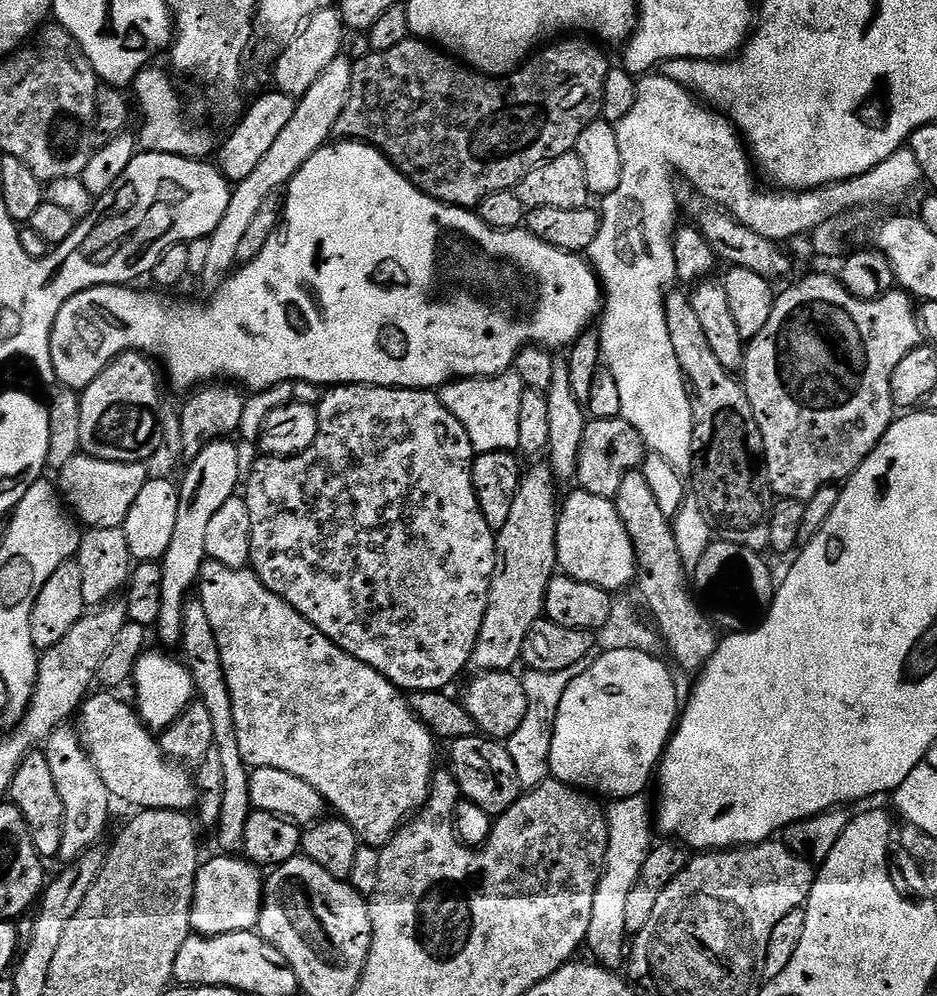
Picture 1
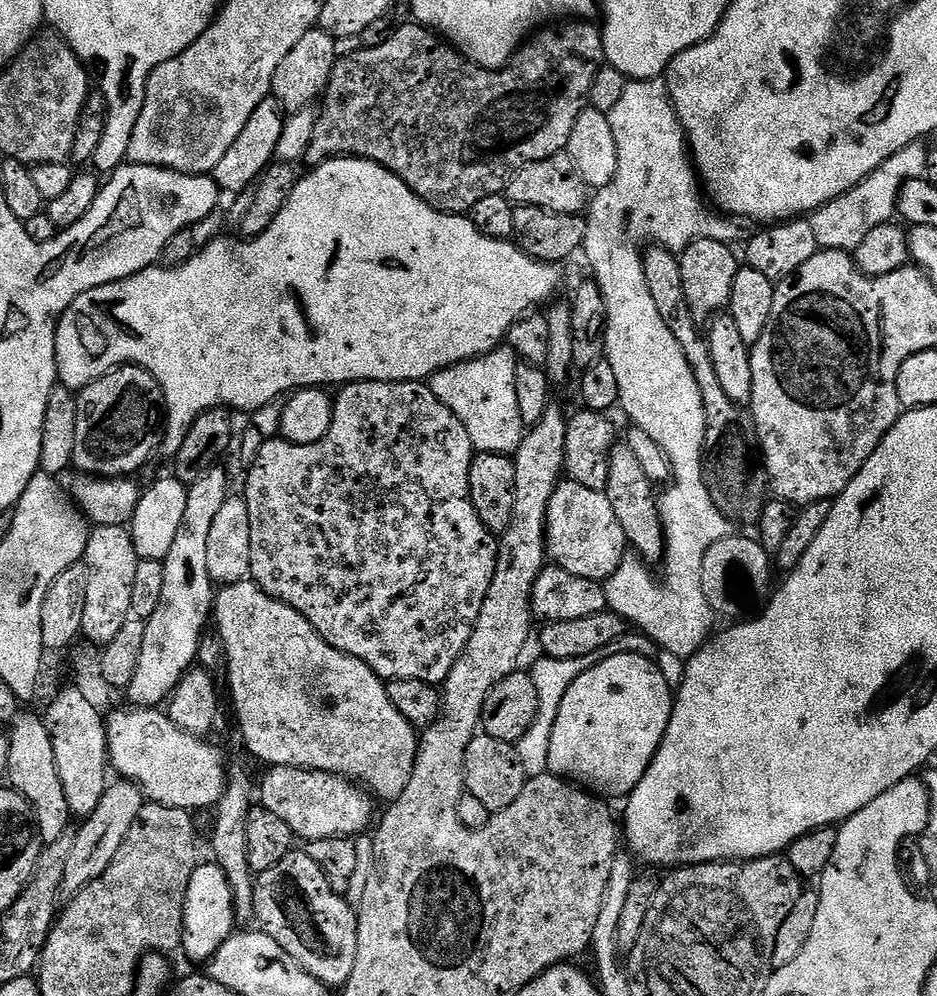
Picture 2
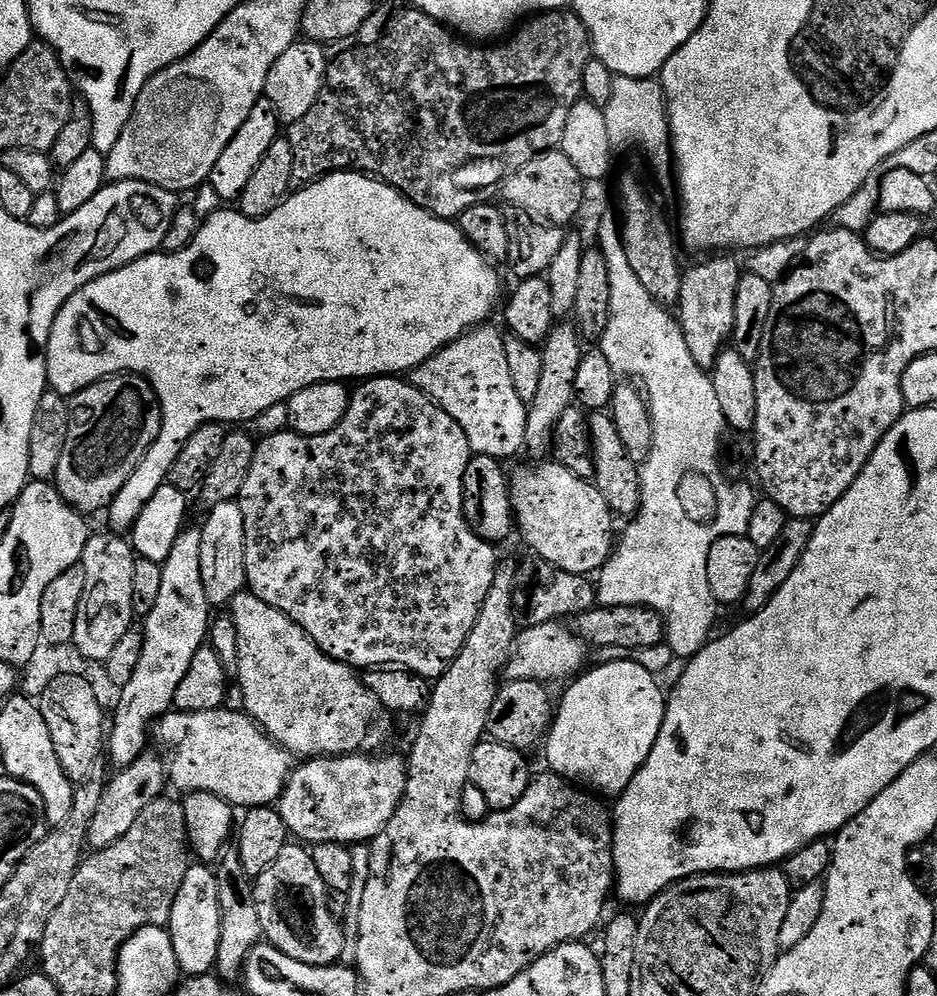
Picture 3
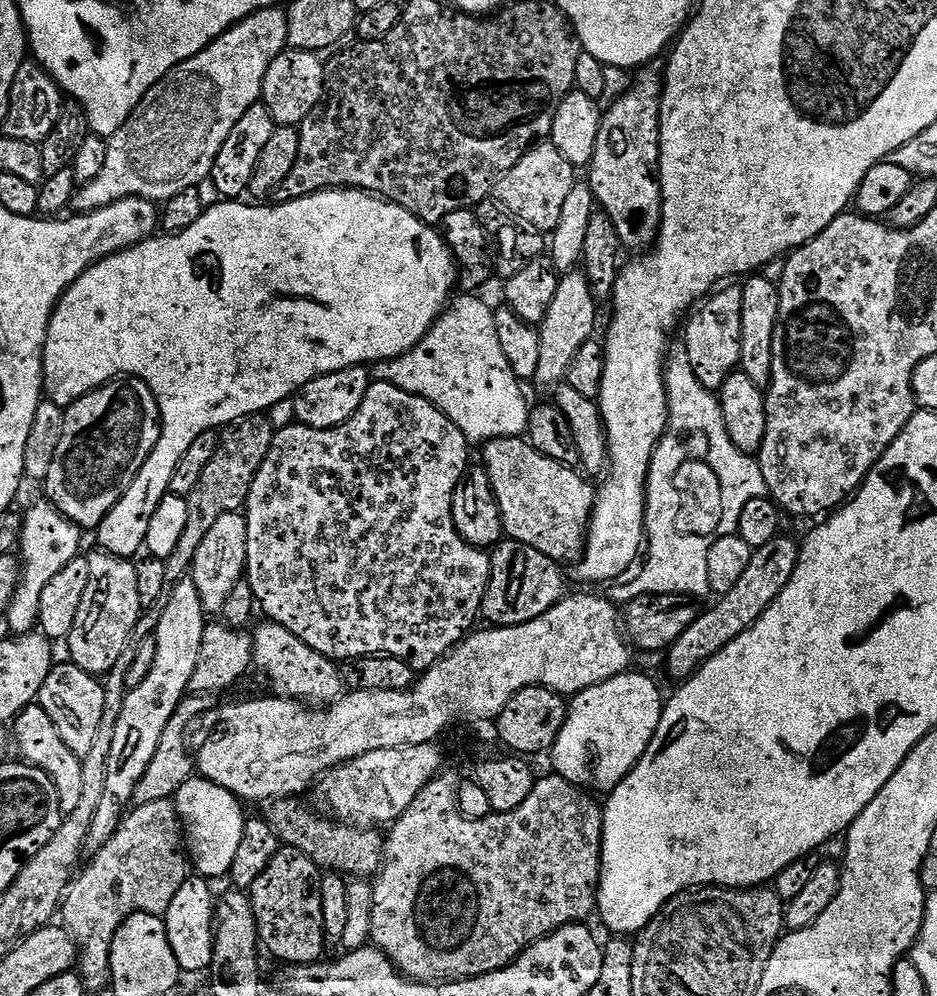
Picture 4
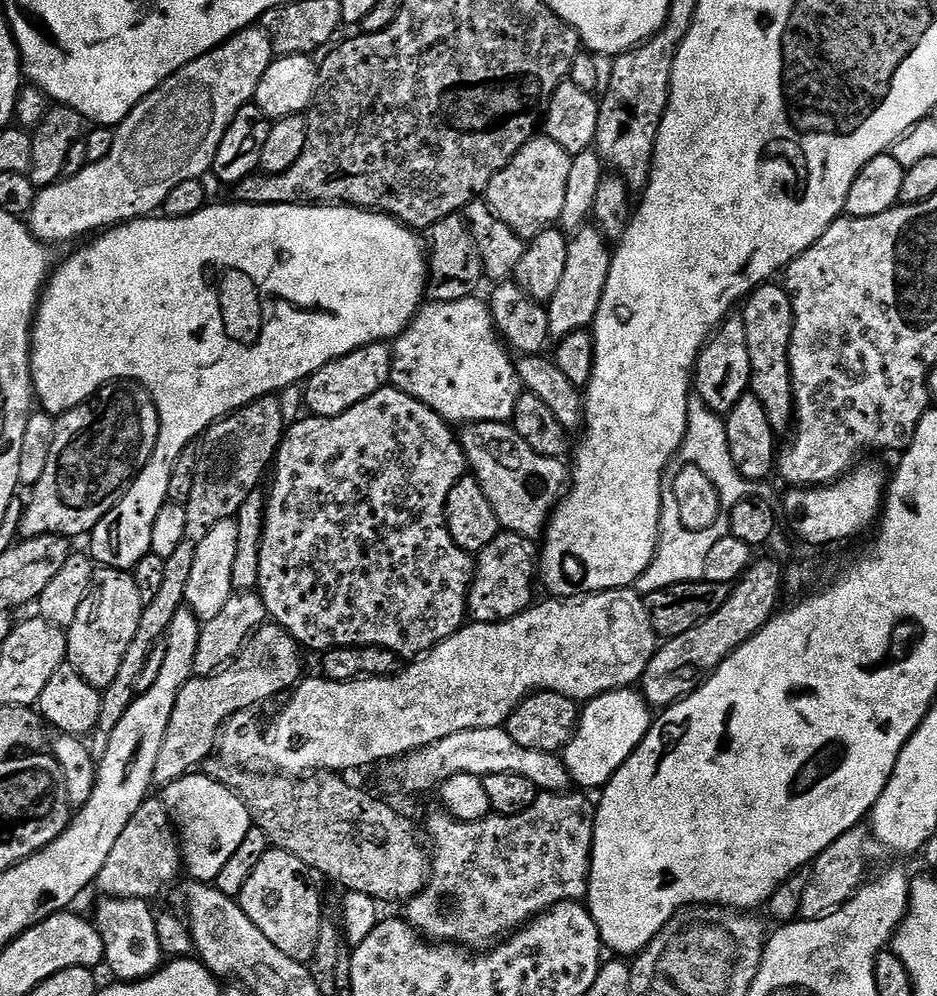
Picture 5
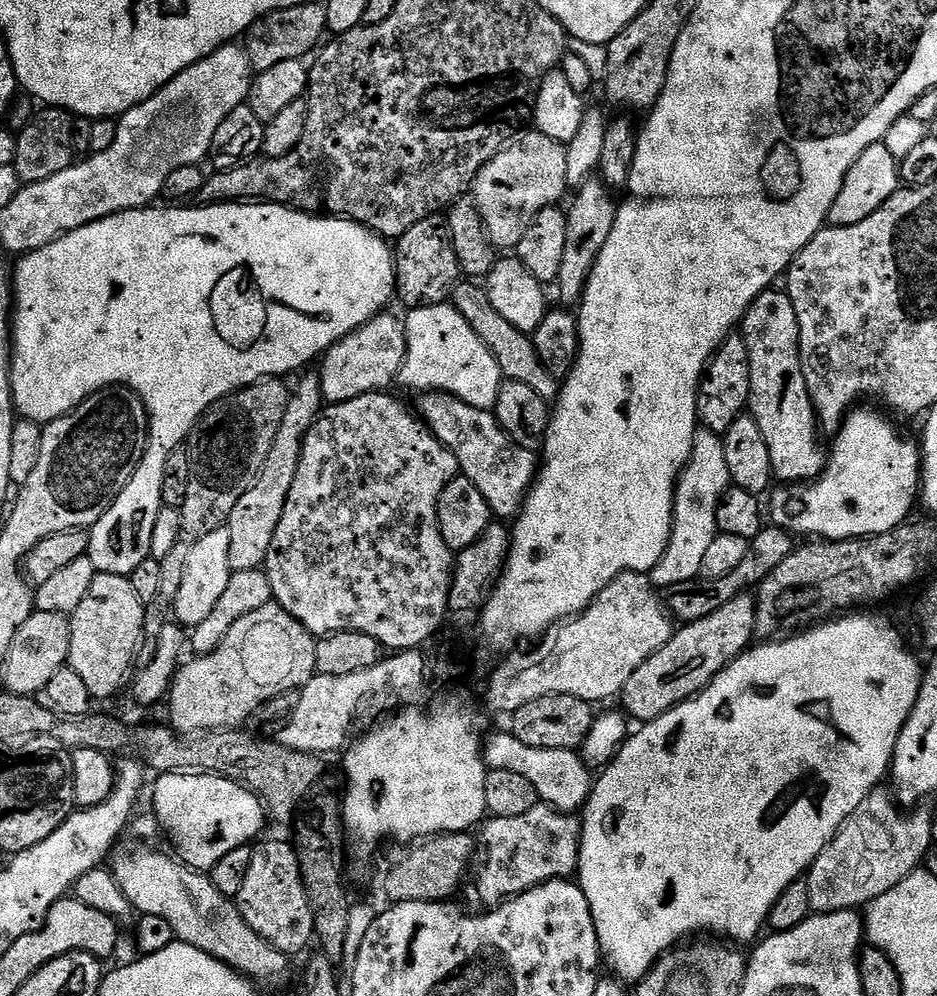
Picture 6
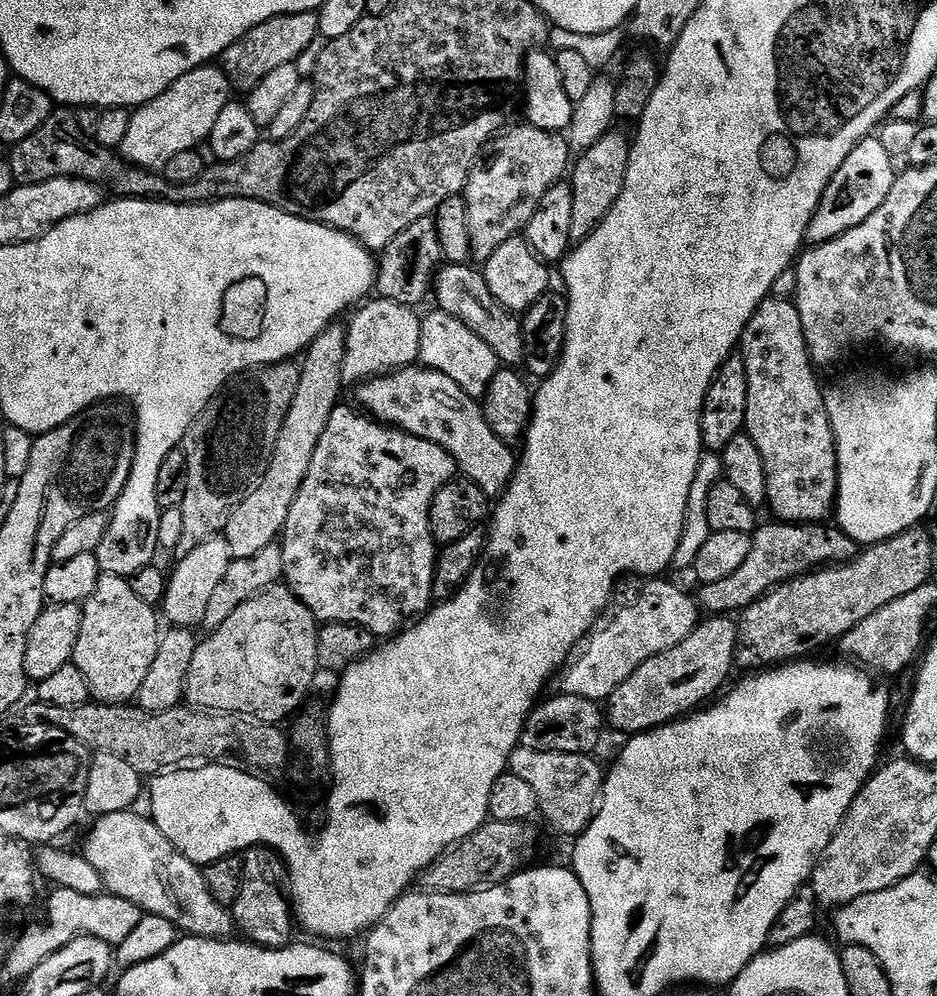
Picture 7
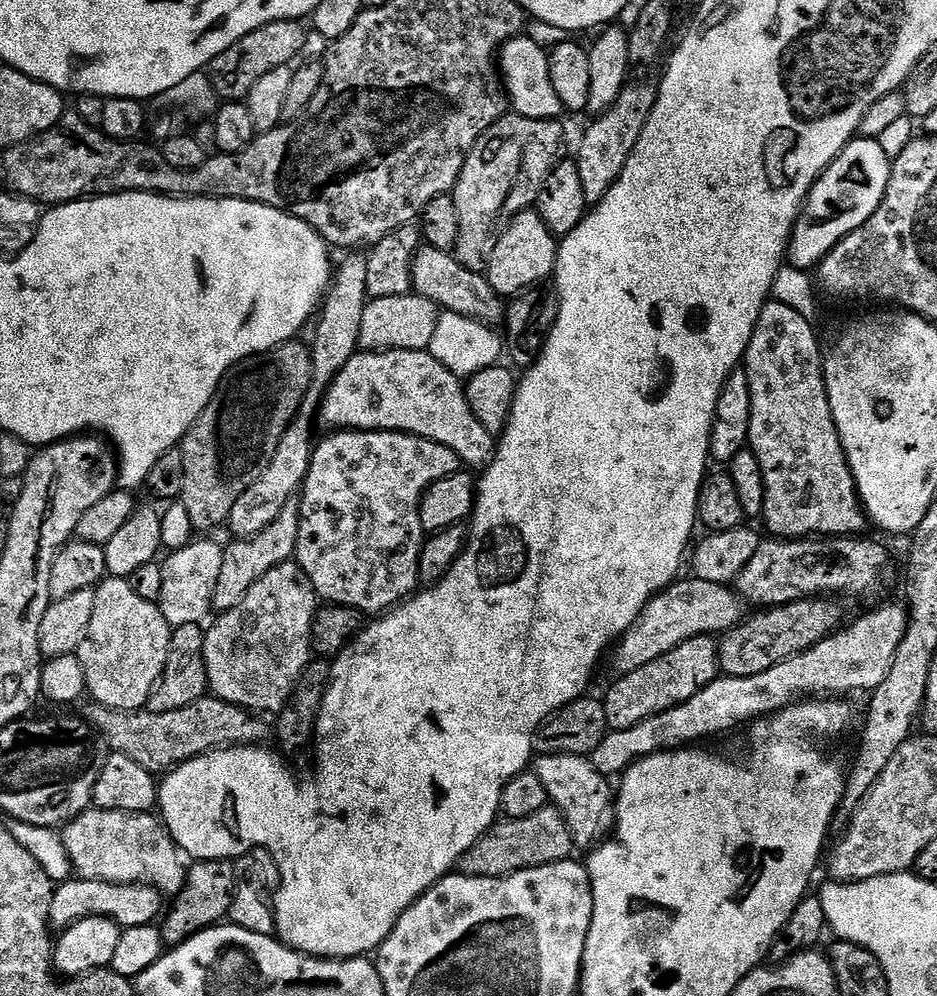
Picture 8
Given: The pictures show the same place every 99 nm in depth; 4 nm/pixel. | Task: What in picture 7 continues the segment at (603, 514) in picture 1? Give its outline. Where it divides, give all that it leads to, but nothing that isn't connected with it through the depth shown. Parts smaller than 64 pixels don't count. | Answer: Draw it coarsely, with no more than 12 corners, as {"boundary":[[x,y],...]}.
{"boundary":[[433,368],[359,385],[372,419],[442,446],[490,498],[517,453],[477,397]]}

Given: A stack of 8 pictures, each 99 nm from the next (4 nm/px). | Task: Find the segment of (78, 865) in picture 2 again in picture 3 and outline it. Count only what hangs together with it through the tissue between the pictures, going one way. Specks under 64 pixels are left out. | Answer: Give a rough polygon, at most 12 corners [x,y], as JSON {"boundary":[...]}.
{"boundary":[[139,756],[104,785],[89,849],[113,846],[163,797],[165,761]]}

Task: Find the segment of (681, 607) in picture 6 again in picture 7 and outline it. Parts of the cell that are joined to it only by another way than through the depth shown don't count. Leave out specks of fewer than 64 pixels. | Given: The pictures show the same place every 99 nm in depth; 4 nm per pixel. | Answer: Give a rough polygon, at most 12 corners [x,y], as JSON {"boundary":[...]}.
{"boundary":[[761,523],[746,562],[700,584],[708,614],[739,614],[771,588],[856,559],[838,526]]}

